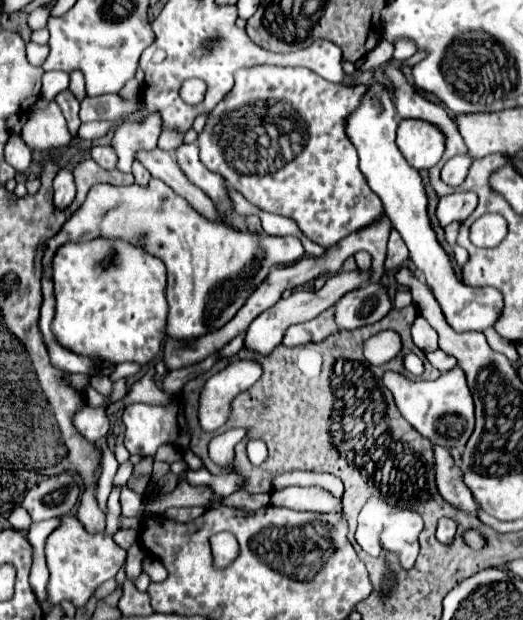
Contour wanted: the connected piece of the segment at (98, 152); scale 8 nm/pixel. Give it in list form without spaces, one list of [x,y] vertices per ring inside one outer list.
[[[93,146],[91,156],[105,170],[113,170],[115,164],[117,164],[117,156],[115,156],[115,152],[113,152],[111,146]]]

